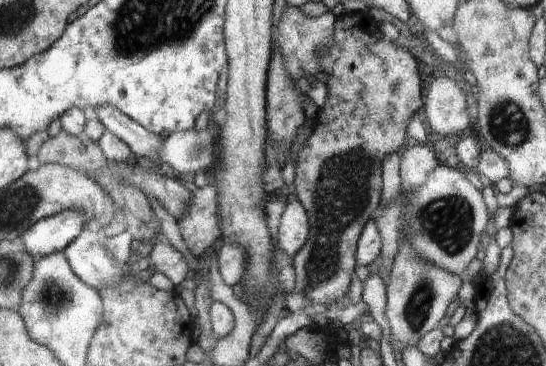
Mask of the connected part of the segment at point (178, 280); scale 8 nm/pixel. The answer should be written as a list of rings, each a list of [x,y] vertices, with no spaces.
[[[152,240],[153,250],[148,255],[153,272],[165,275],[173,282],[173,286],[181,285],[187,277],[189,267],[183,255],[171,244]]]

